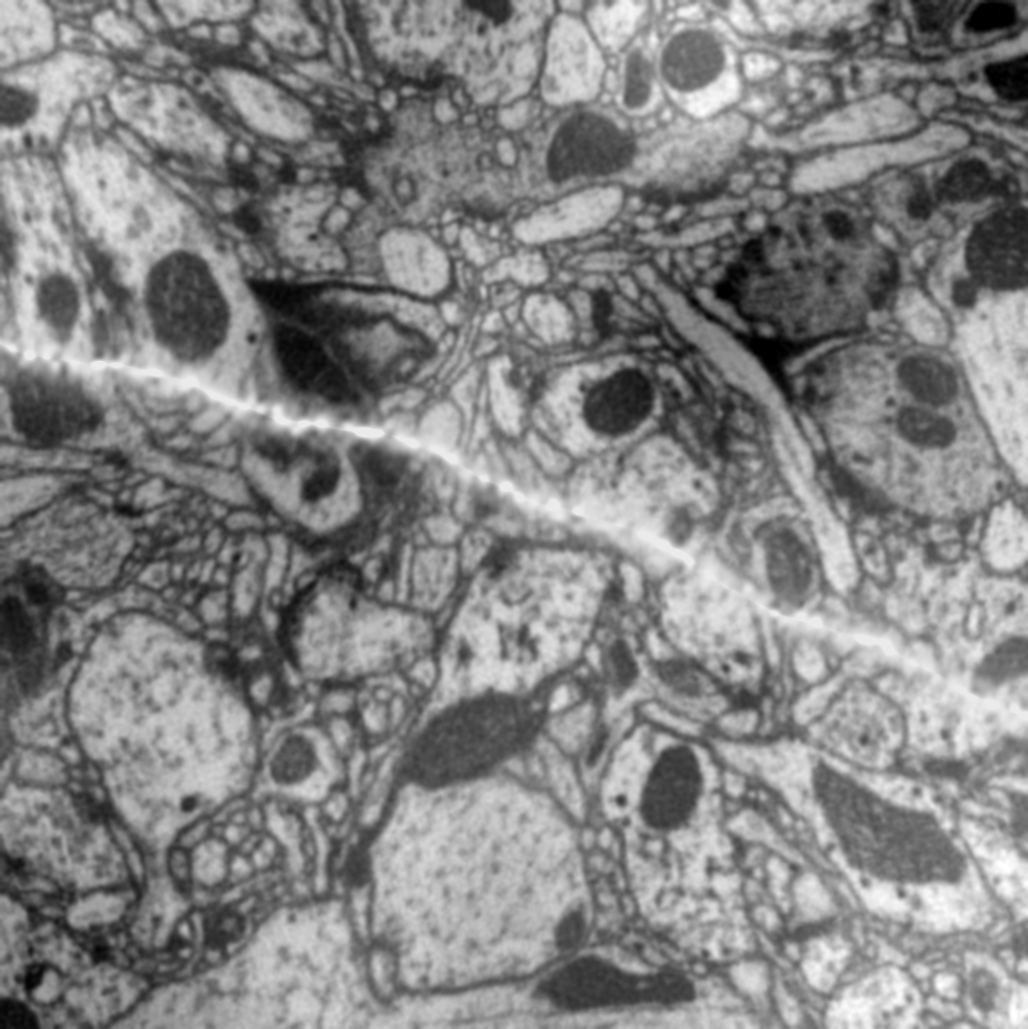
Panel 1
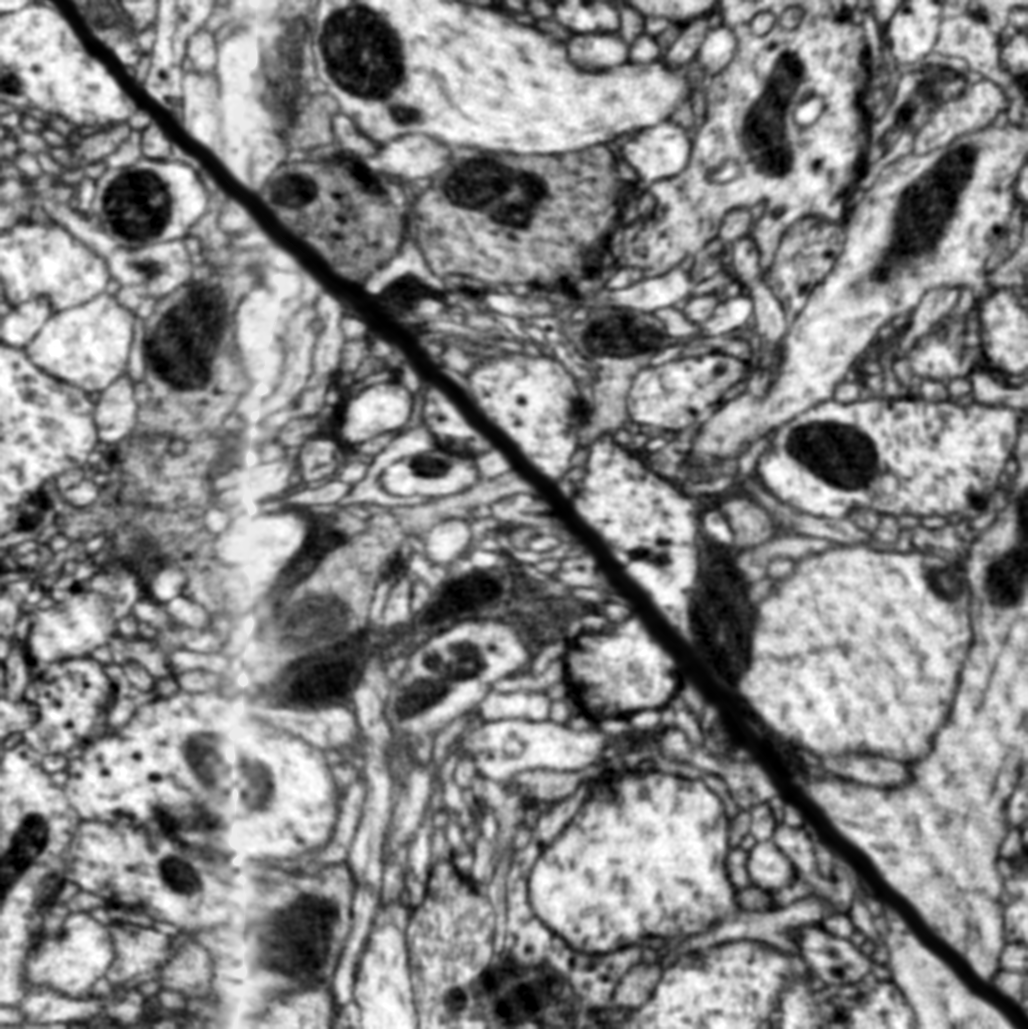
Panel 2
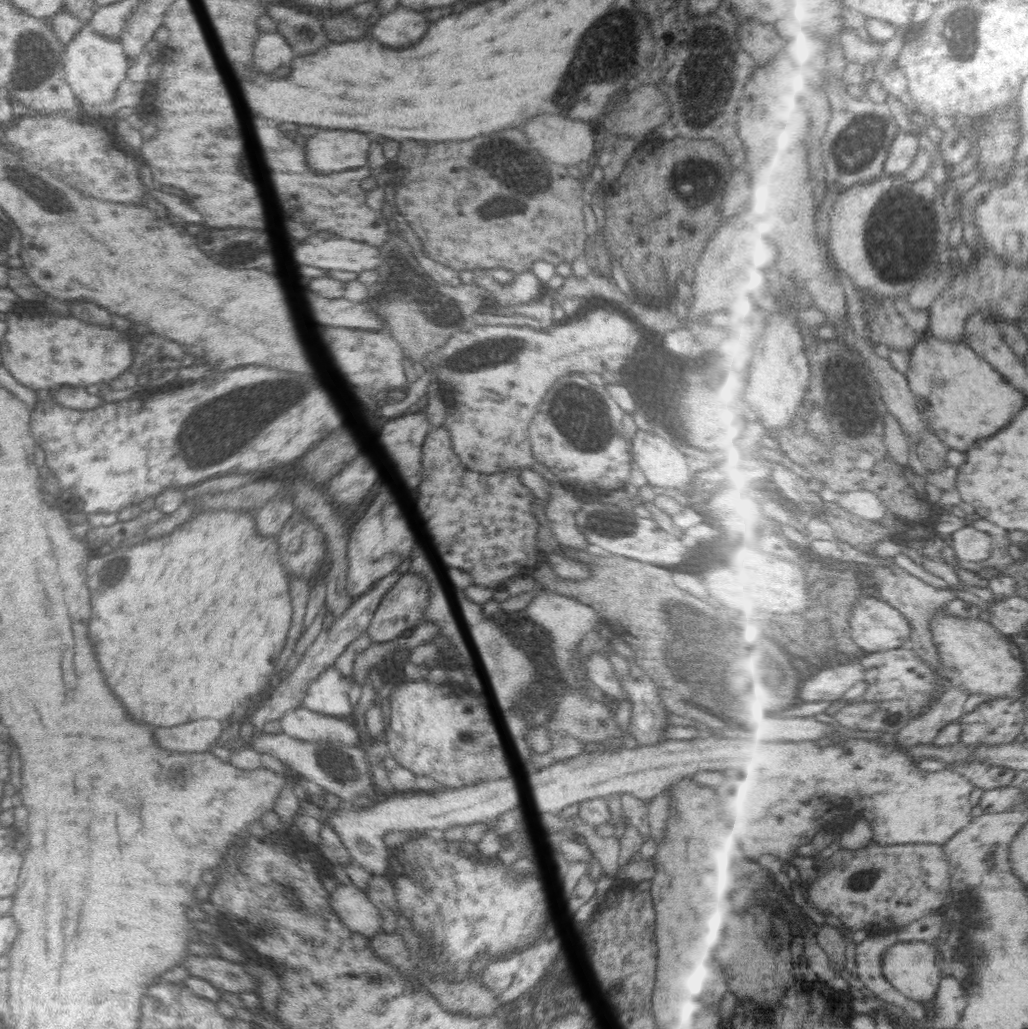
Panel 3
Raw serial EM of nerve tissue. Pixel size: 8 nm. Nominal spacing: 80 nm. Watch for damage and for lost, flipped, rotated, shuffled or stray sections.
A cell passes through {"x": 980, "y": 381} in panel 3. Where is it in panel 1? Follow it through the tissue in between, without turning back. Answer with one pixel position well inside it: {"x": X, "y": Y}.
{"x": 571, "y": 70}

